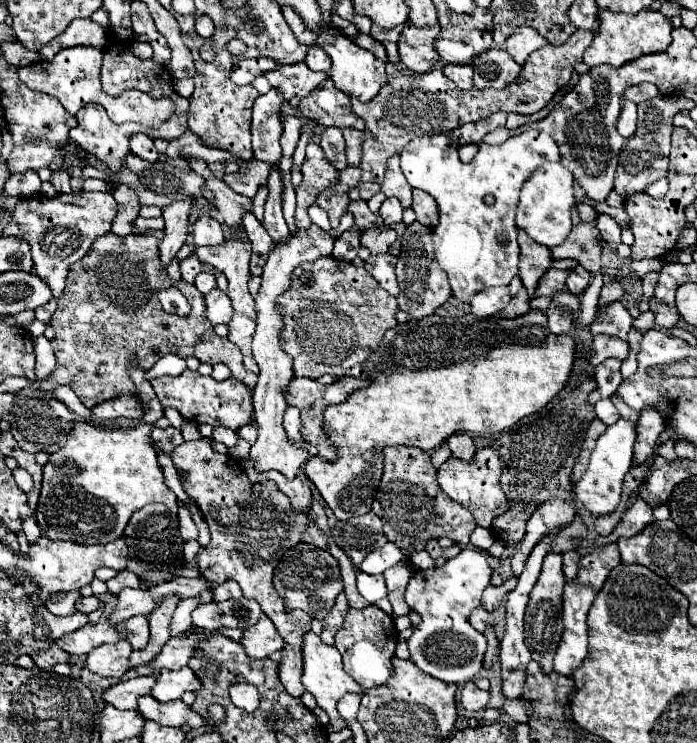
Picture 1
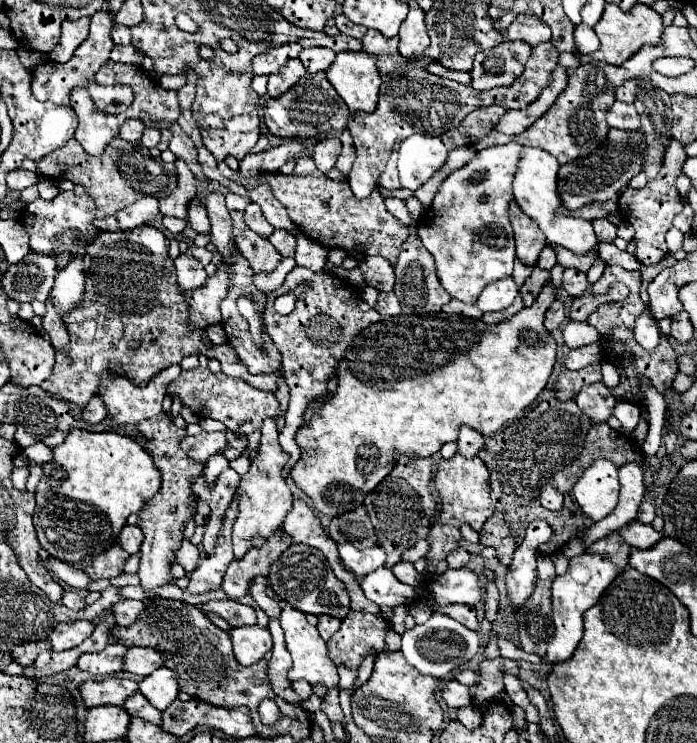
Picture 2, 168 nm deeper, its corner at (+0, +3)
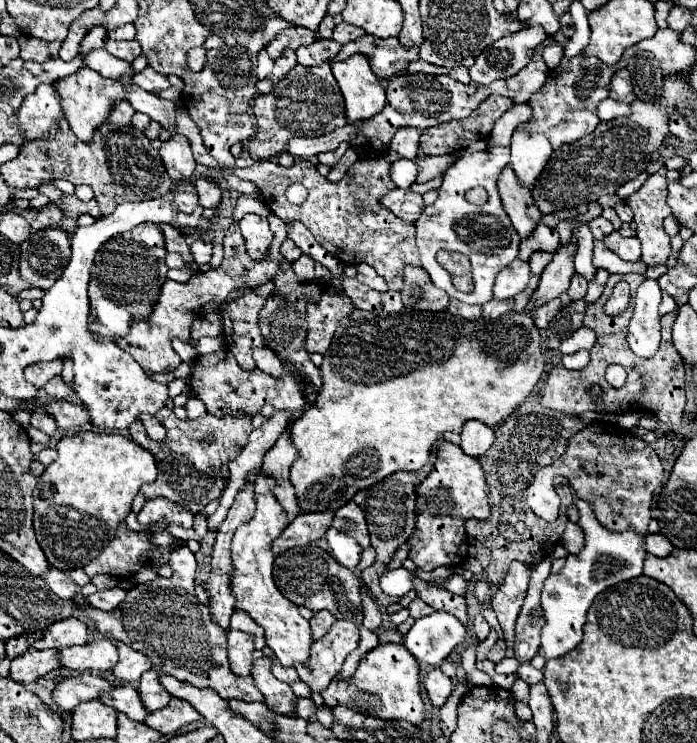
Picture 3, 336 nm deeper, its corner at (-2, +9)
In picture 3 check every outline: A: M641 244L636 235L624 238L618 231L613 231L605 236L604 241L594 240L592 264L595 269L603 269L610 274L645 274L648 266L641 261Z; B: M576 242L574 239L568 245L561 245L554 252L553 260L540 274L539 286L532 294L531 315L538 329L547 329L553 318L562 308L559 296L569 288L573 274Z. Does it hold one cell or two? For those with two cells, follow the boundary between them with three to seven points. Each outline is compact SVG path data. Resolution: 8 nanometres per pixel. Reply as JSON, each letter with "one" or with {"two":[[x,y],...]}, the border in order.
{"A":{"two":[[604,241],[604,244],[622,259],[627,261],[640,260]]},"B":{"two":[[558,297],[544,302],[531,310]]}}

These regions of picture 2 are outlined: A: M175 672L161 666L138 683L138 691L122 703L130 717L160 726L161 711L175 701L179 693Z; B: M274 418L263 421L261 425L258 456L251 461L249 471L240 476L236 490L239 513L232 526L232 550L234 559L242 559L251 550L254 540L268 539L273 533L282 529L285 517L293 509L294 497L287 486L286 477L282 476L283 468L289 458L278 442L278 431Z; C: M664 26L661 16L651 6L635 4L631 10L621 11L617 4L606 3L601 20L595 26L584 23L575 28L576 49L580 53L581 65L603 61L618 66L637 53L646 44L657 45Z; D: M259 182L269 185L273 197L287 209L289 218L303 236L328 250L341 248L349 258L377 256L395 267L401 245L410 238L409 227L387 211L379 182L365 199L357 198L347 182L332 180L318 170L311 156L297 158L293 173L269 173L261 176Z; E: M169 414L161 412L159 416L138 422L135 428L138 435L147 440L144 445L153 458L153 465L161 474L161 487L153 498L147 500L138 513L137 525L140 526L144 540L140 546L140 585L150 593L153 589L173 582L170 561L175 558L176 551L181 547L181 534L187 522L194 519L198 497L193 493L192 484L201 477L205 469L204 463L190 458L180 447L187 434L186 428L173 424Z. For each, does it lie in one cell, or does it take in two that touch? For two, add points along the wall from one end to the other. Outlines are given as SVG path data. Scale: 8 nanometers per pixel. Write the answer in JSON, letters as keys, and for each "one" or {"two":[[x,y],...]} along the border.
{"A":{"two":[[138,691],[150,705],[160,711]]},"B":"one","C":{"two":[[592,27],[599,44],[594,52],[580,55]]},"D":"one","E":"one"}

